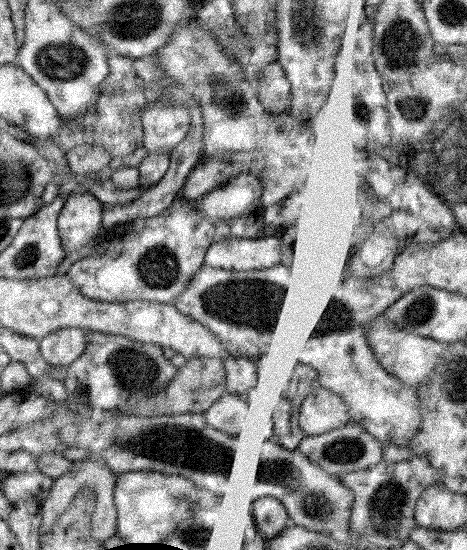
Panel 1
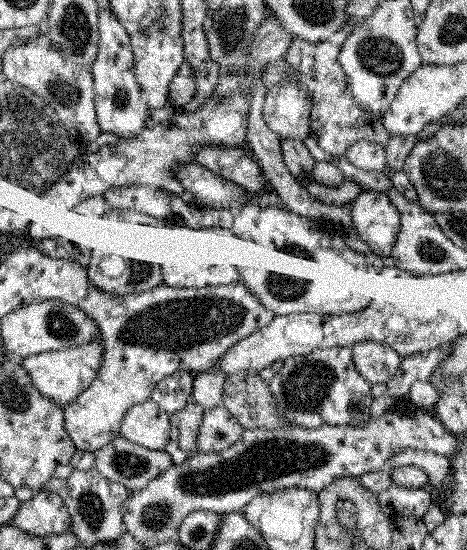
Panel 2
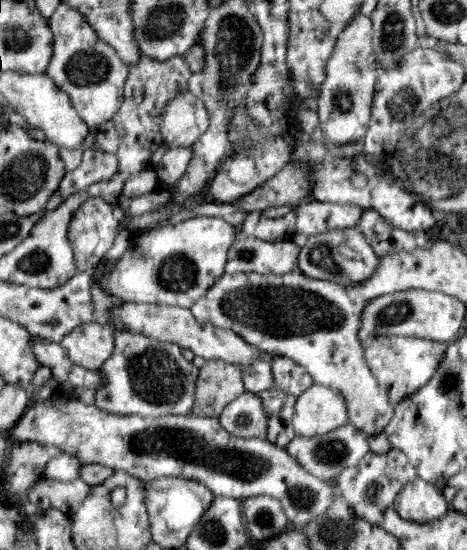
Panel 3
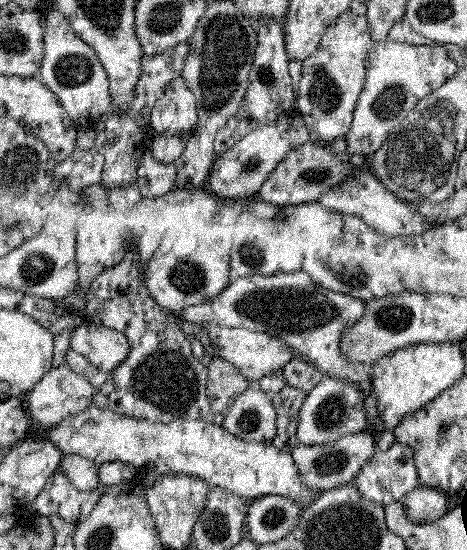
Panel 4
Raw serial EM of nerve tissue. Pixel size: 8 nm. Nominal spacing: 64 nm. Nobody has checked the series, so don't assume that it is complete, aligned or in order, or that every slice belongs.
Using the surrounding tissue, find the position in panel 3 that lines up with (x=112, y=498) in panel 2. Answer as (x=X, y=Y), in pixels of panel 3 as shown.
(x=350, y=484)

